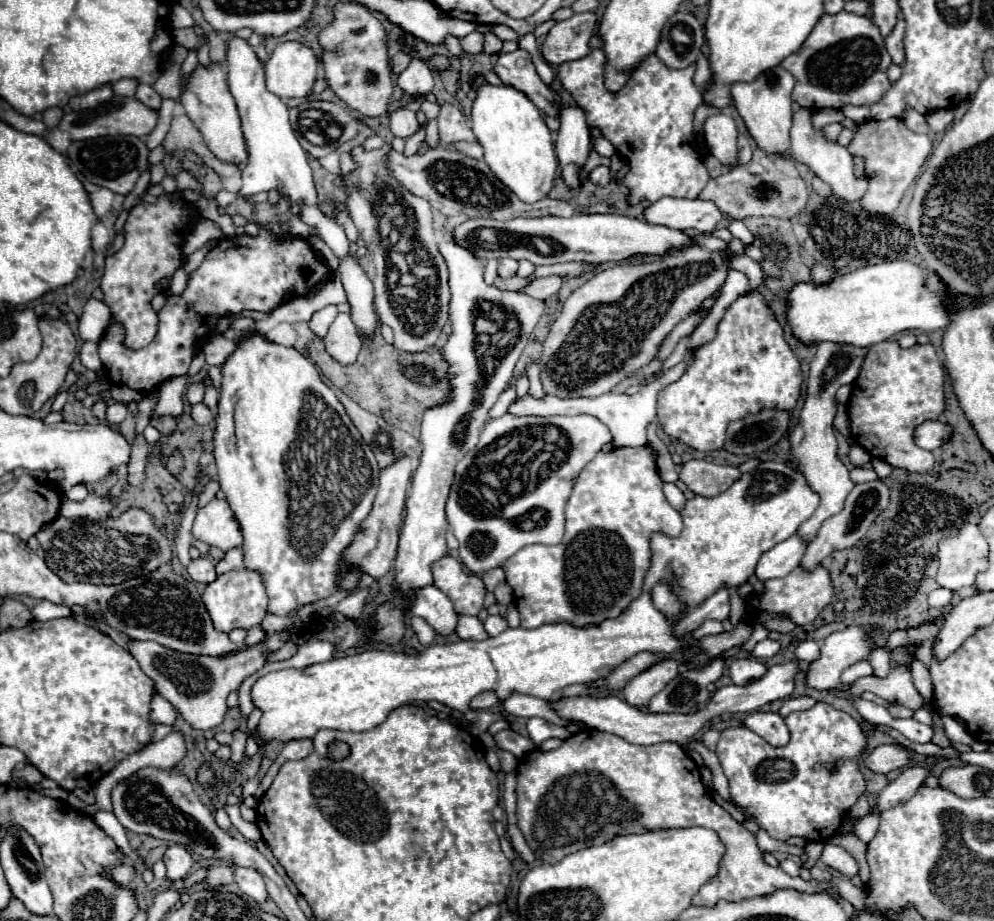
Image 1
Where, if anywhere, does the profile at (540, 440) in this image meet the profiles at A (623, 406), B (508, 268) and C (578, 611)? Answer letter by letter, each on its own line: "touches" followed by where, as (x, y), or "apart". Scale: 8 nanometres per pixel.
A: touches (569, 415)
B: apart
C: touches (563, 515)

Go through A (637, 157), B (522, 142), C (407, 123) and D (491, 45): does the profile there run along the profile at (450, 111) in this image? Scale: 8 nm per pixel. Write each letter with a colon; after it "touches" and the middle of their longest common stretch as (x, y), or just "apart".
A: apart
B: touches (470, 122)
C: apart
D: apart

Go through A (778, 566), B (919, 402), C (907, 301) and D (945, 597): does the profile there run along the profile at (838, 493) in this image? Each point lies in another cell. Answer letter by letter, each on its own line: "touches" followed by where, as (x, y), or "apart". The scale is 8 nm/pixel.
A: touches (801, 538)
B: touches (860, 366)
C: touches (842, 344)
D: apart

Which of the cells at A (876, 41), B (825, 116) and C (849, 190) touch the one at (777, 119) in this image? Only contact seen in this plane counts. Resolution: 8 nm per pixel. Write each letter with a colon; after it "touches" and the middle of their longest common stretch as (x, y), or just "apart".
A: touches (792, 76)
B: apart
C: touches (789, 134)

